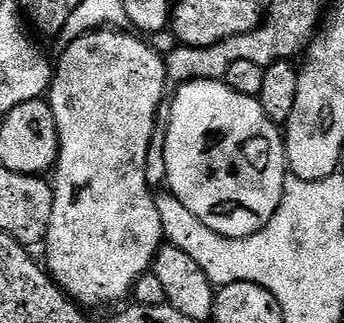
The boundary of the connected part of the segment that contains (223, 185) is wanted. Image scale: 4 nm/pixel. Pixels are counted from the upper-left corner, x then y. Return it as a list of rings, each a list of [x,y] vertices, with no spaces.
[[[199,79],[181,83],[175,88],[172,116],[166,119],[168,132],[164,138],[166,153],[166,187],[194,217],[198,217],[214,233],[227,239],[245,239],[258,233],[274,217],[282,201],[286,178],[285,136],[277,124],[262,113],[259,98],[230,89],[219,79]]]

